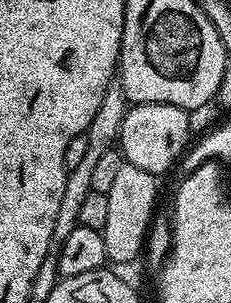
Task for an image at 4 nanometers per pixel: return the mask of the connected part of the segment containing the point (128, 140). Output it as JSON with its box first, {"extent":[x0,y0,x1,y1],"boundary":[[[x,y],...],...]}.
{"extent":[117,105,191,175],"boundary":[[[131,105],[125,115],[125,123],[121,123],[121,131],[117,148],[123,154],[126,164],[133,167],[141,167],[141,171],[149,171],[156,175],[162,175],[171,164],[178,162],[184,156],[188,148],[187,136],[191,133],[191,121],[188,110],[172,105]]]}

